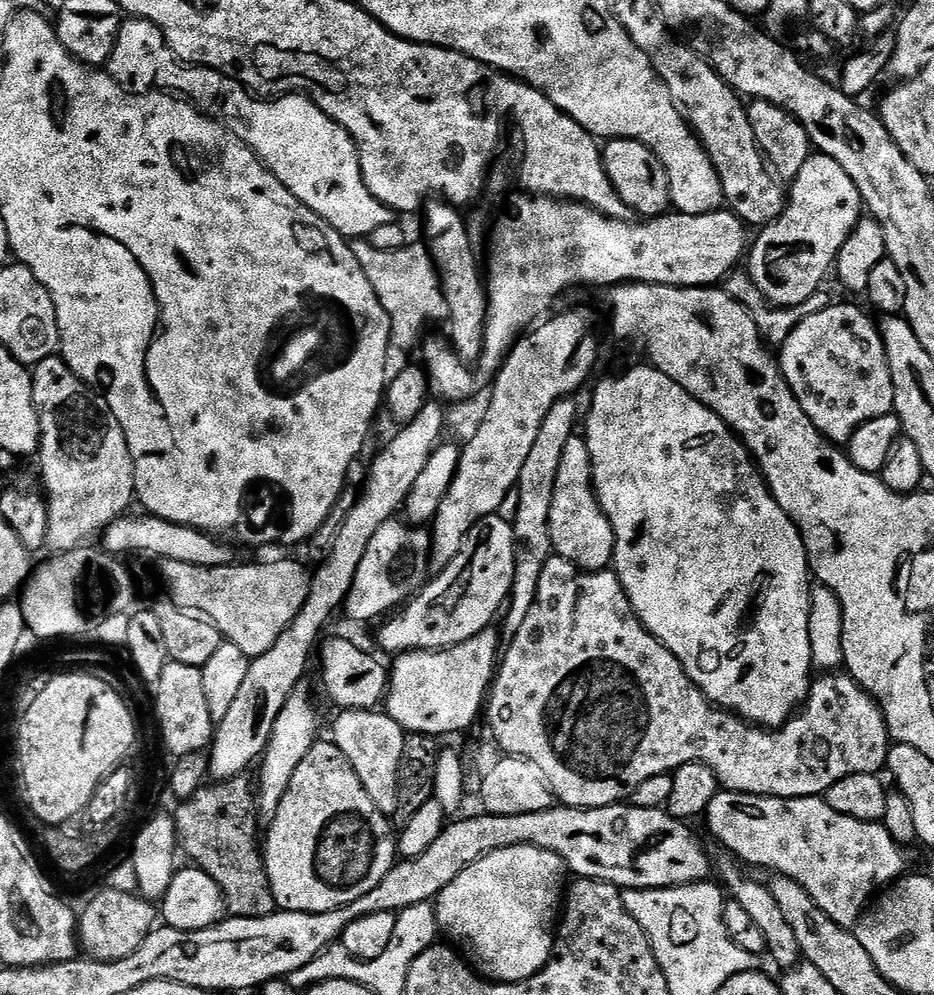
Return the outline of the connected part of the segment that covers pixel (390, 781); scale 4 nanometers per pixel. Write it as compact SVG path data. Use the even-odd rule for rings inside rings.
M344 710L339 713L340 717L332 724L331 743L346 754L350 766L358 774L366 794L386 814L391 814L395 810L395 803L398 802L398 782L399 763L402 762L402 752L406 733L403 728L394 722L383 711L373 710L363 712L354 710L353 712Z

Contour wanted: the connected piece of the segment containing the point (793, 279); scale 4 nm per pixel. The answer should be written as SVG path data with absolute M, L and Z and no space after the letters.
M823 154L809 155L802 170L798 170L795 180L791 181L786 200L784 213L774 223L763 225L759 229L760 237L753 244L751 241L748 264L746 260L746 271L752 276L765 301L782 308L798 306L821 291L823 284L820 283L830 276L846 238L850 238L854 226L862 218L858 186L854 186L850 174L846 174L846 170L842 170L834 158Z

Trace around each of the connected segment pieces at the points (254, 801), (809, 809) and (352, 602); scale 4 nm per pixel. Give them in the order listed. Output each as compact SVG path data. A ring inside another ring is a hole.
M247 775L232 780L208 782L174 812L179 847L218 886L224 895L224 907L232 916L262 918L277 911L264 868L262 844L256 841L258 796Z
M720 790L710 802L706 813L707 820L709 830L733 852L729 853L737 861L745 865L757 864L760 868L769 868L769 873L788 876L798 882L798 886L802 886L806 894L810 894L812 901L835 924L849 930L855 929L874 894L887 889L906 872L905 849L884 829L883 823L867 824L846 814L838 814L838 810L829 806L827 799L818 796L778 798Z
M400 518L387 520L378 534L370 538L366 554L362 554L358 574L354 574L354 586L350 586L350 594L344 599L343 615L352 620L376 620L407 605L429 575L431 550L431 537L423 527L413 526Z

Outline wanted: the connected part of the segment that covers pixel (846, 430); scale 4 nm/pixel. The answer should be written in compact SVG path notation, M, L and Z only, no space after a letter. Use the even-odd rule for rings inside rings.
M832 302L820 313L799 322L784 343L779 345L778 363L785 382L794 398L798 398L802 410L806 410L810 422L814 422L816 429L837 446L847 445L858 426L893 411L894 386L884 363L884 347L879 342L868 344L868 316L852 304Z

